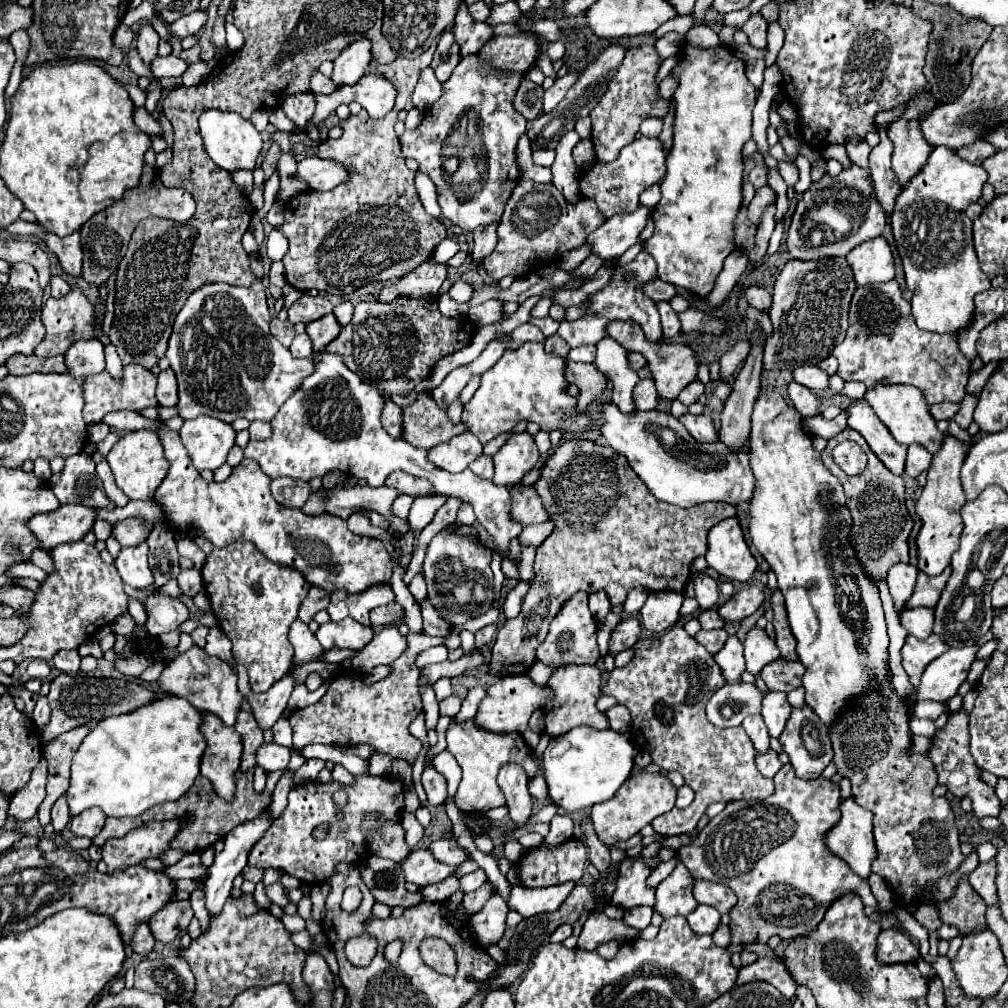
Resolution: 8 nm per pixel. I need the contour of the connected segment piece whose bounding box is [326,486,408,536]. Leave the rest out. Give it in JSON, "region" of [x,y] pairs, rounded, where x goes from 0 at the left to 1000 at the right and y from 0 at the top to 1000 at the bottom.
{"region":[[[351,482],[351,484],[335,484],[335,486],[325,486],[325,498],[323,498],[323,508],[331,512],[345,514],[349,508],[357,504],[373,506],[377,508],[385,518],[387,518],[387,528],[391,532],[399,532],[405,528],[405,518],[389,512],[389,498],[395,492],[391,484],[367,484],[367,482]]]}

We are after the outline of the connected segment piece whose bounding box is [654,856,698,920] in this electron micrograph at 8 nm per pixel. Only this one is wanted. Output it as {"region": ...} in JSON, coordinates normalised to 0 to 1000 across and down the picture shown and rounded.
{"region":[[[673,849],[673,857],[667,863],[667,867],[661,873],[657,873],[651,881],[649,905],[653,905],[659,913],[669,909],[681,911],[685,905],[688,905],[692,895],[687,887],[687,875],[688,875],[687,867],[675,855],[675,849]]]}

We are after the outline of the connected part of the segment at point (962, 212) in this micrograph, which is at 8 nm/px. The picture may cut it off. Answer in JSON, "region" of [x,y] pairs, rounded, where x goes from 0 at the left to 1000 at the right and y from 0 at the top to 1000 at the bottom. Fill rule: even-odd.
{"region":[[[931,145],[923,151],[915,171],[891,192],[883,222],[895,256],[899,286],[907,292],[905,312],[915,327],[948,331],[950,325],[962,323],[966,294],[982,288],[982,278],[972,268],[966,250],[964,218],[958,214],[958,206],[972,196],[978,177],[974,165],[960,163],[946,149]]]}

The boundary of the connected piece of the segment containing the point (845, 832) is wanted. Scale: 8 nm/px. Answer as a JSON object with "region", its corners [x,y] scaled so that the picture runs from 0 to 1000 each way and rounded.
{"region":[[[847,792],[833,796],[833,815],[817,829],[819,839],[835,851],[853,871],[863,869],[863,857],[869,849],[865,831],[865,806],[857,804]]]}

